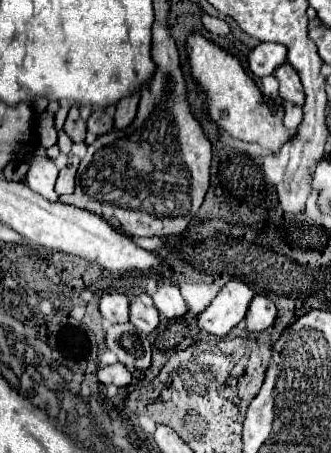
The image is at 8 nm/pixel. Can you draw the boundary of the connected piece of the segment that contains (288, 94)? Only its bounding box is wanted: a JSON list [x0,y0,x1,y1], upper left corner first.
[275,62,305,104]

